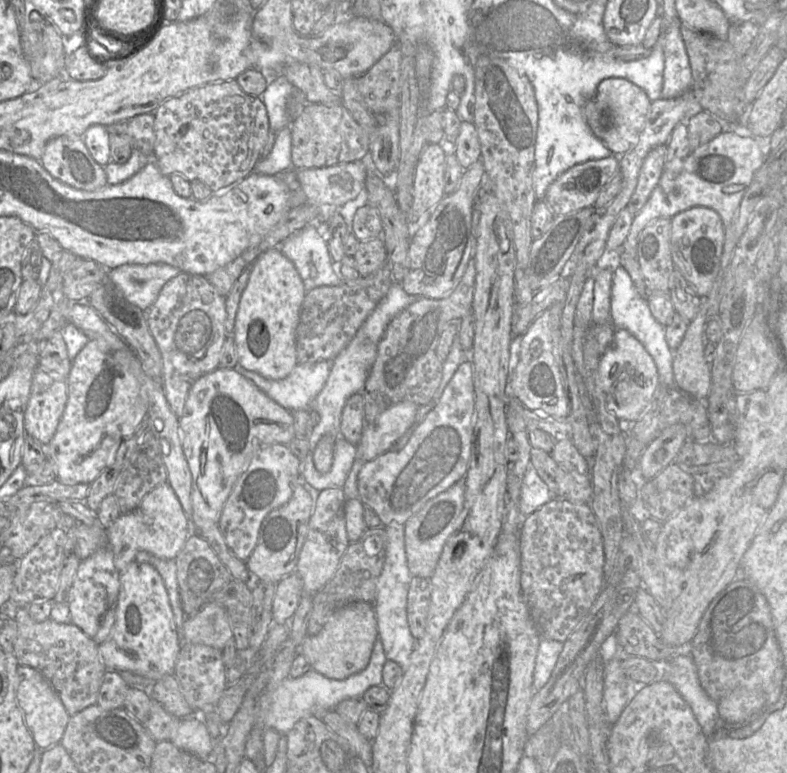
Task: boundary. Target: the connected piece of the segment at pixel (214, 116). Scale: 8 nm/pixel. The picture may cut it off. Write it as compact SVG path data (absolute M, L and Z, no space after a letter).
M236 79L217 81L190 88L183 93L180 93L179 95L171 97L164 101L164 103L162 103L153 114L155 131L153 160L156 162L162 174L170 176L173 173L178 173L184 176L189 181L199 180L210 187L213 192L222 192L223 190L231 189L234 185L237 184L237 182L254 171L256 163L261 158L261 152L267 142L269 134L269 118L266 106L261 100L261 97L245 93Z

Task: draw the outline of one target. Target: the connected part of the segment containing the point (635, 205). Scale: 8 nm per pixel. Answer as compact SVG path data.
M662 144L651 149L645 157L637 186L626 207L632 214L635 215L643 208L651 192L658 184L664 171L666 156L667 144Z

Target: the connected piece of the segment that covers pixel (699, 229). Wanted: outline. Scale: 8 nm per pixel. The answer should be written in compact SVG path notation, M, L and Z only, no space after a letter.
M695 206L671 218L670 250L673 263L701 298L709 295L719 275L723 244L724 226L715 210Z

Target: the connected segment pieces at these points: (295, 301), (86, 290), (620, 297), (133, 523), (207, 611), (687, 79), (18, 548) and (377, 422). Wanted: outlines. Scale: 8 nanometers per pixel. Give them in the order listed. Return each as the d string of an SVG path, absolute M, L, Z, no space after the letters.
M279 247L263 252L253 262L232 334L241 366L273 380L283 379L290 374L298 364L296 330L305 294L303 281L295 265Z
M78 258L65 274L63 291L71 301L85 300L104 280L107 272L96 261Z
M621 265L616 266L613 271L610 316L614 328L628 330L644 346L657 367L660 383L667 387L675 386L673 350L670 349L665 339L665 326L653 317L646 298L639 294L629 273Z
M168 482L158 485L145 495L139 506L129 513L122 513L108 528L78 523L75 535L81 560L88 558L99 548L108 546L114 555L114 565L123 572L135 560L139 551L146 551L158 558L175 559L192 533L191 521Z
M208 602L195 615L186 616L183 623L182 643L203 644L223 650L233 637L225 607Z
M677 18L666 30L664 43L664 73L662 98L678 97L691 90L692 70L681 35L681 21Z
M36 502L33 503L26 515L14 517L10 526L4 531L4 546L11 550L12 559L19 561L24 557L39 540L58 527L58 523L66 515L55 503Z
M403 401L383 411L373 422L365 424L356 445L356 458L371 461L390 450L414 424L418 407L411 401Z

